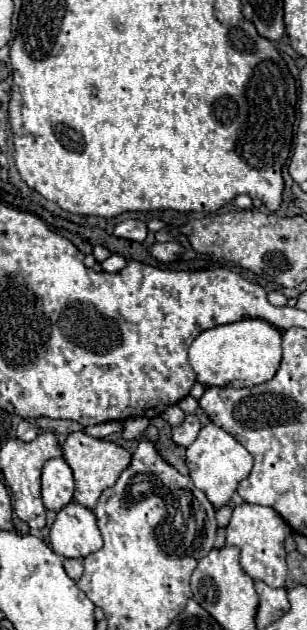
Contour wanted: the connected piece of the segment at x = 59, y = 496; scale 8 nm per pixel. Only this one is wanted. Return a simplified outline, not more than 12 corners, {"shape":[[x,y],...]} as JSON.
{"shape":[[64,457],[42,469],[46,509],[60,511],[72,501],[74,477]]}

